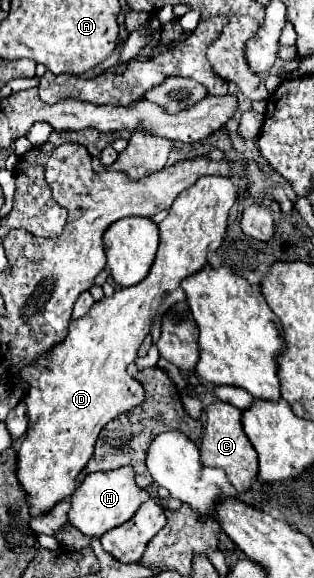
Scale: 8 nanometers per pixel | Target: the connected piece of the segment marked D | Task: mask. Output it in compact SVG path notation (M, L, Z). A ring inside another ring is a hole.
M207 175L201 177L193 187L183 191L169 209L169 217L159 223L159 251L151 273L133 287L119 287L113 297L103 297L101 301L93 303L91 311L81 317L73 319L69 325L69 333L63 343L55 345L49 353L45 351L39 355L31 365L27 365L21 373L25 383L29 383L29 391L25 397L27 411L29 411L29 427L27 439L23 441L17 453L17 479L27 493L27 503L31 515L39 515L49 511L55 503L67 499L75 491L75 477L87 465L89 457L93 455L93 447L101 429L121 413L127 413L139 407L145 399L145 389L139 381L135 381L127 373L127 365L135 363L137 369L155 367L159 361L159 351L155 347L157 339L161 337L161 321L163 315L179 301L187 301L187 295L181 289L181 281L189 275L195 275L203 267L209 265L209 253L217 251L225 229L229 209L237 201L237 185L233 179ZM145 337L151 337L151 347L147 355L139 355L139 347L143 345Z

